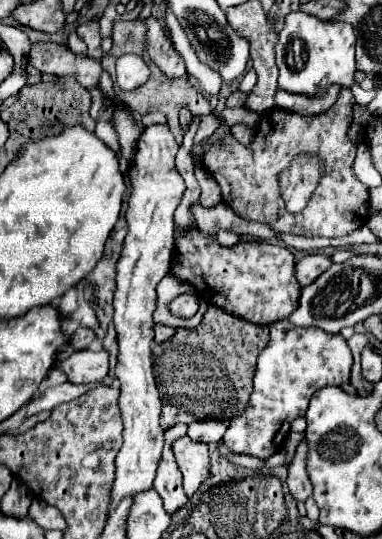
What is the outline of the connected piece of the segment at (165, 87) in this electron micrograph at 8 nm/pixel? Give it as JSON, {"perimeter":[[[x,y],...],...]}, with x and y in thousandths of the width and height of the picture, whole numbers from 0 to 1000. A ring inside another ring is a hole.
{"perimeter":[[[385,115],[385,122],[395,130],[385,156],[353,163],[353,204],[359,208],[421,204],[437,215],[442,237],[453,241],[463,260],[474,260],[474,241],[469,241],[474,200],[495,200],[505,215],[537,215],[537,212],[563,215],[547,189],[490,152],[490,141],[437,145],[421,137],[421,130],[401,115]]]}

